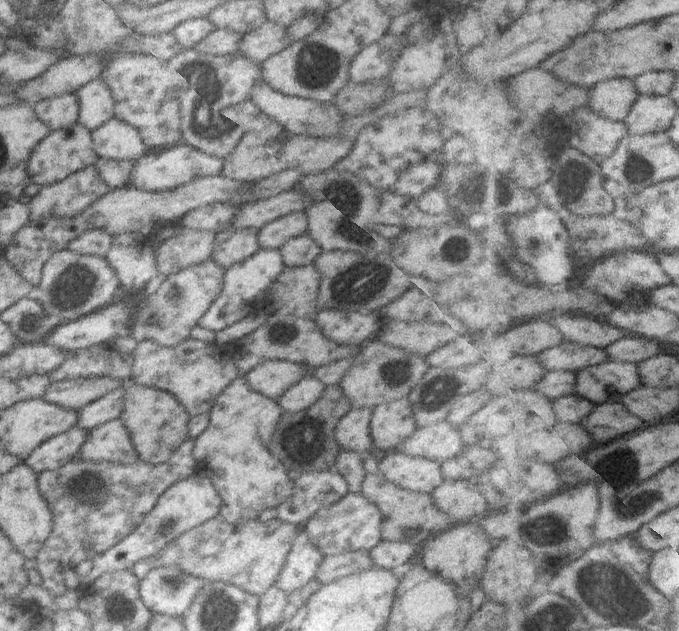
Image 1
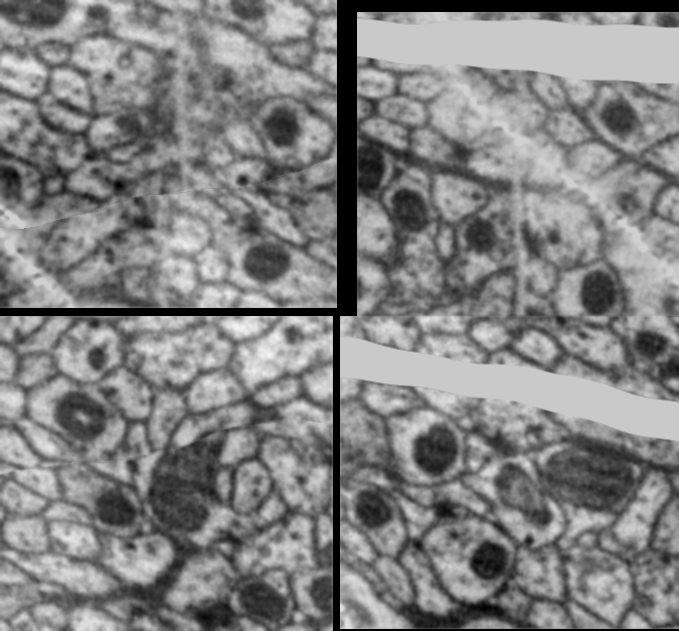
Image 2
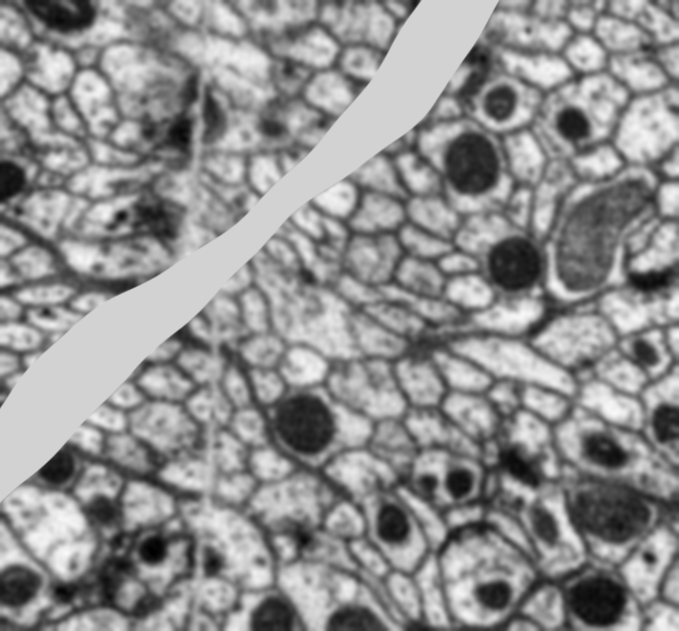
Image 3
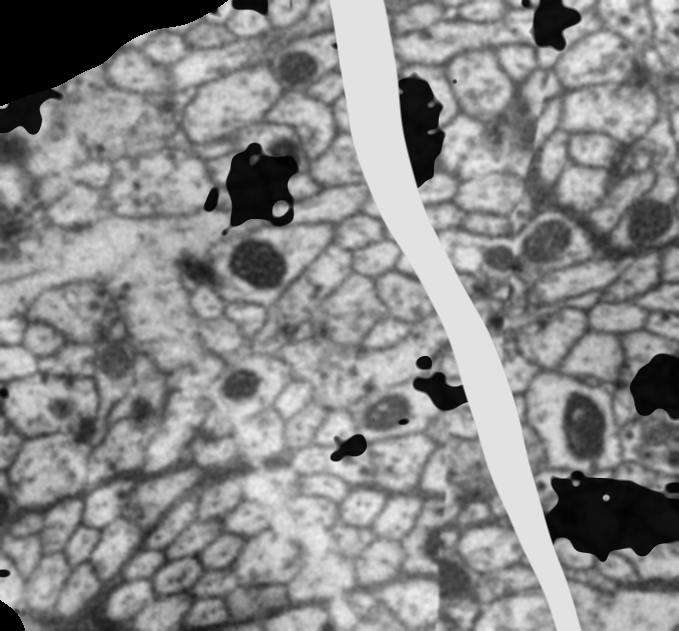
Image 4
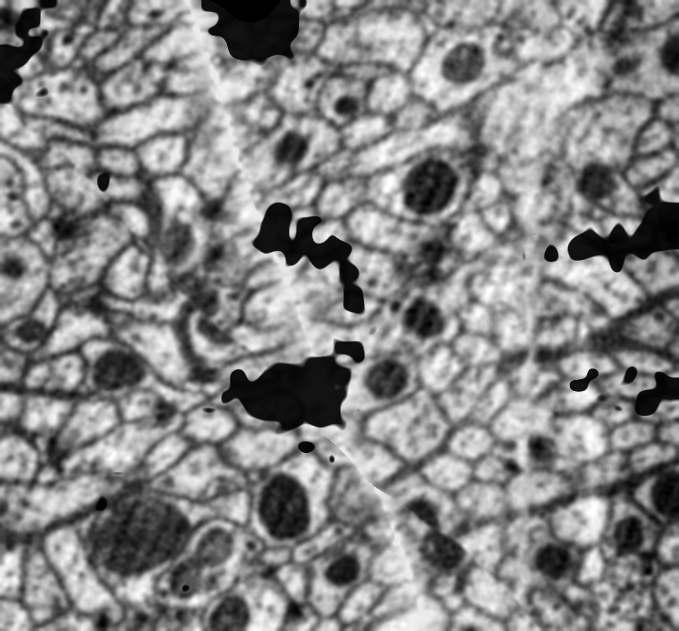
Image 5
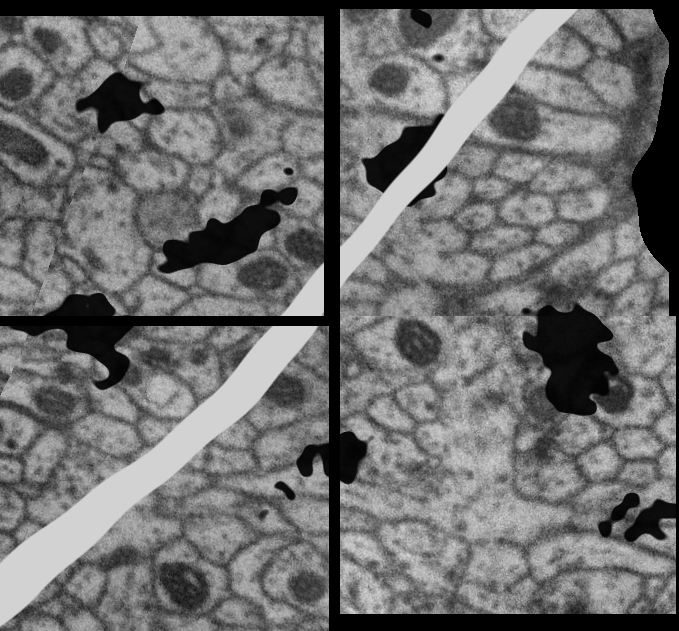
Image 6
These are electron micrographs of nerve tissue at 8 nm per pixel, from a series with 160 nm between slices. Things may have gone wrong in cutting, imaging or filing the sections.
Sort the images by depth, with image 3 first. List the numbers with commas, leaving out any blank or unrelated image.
3, 2, 5, 4, 6, 1

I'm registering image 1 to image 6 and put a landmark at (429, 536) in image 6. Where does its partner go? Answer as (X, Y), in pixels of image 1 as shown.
(428, 65)

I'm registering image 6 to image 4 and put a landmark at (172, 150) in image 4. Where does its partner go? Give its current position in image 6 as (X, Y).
(401, 589)

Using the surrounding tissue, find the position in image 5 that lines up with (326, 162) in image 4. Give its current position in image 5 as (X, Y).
(313, 133)

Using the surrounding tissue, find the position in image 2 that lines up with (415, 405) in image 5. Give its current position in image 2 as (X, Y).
(633, 97)

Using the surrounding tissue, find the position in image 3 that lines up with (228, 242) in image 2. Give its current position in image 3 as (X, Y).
(279, 286)

